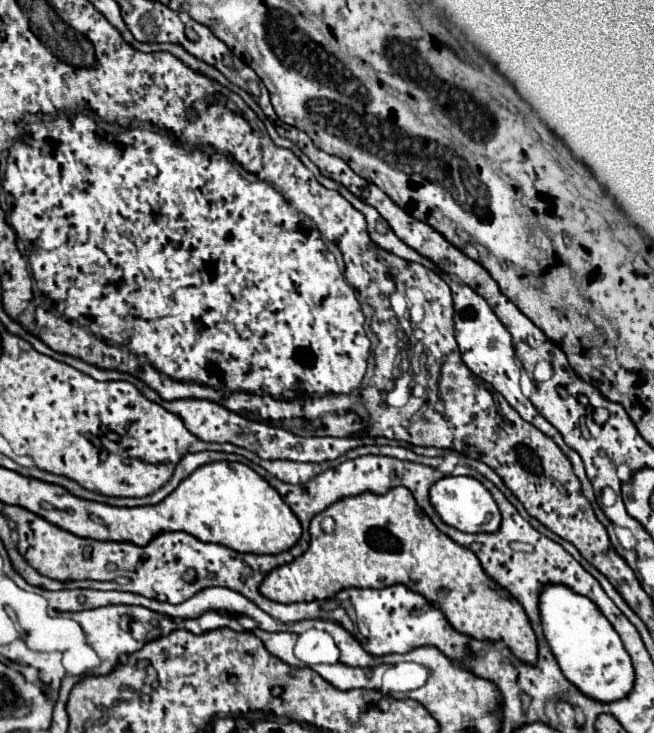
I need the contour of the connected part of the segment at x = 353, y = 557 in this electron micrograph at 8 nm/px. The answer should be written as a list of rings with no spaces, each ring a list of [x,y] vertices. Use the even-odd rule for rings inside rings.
[[[397,486],[389,490],[389,494],[377,496],[371,492],[343,498],[335,504],[331,504],[327,510],[317,514],[311,520],[311,544],[309,550],[295,558],[291,564],[283,564],[267,574],[267,578],[261,584],[261,594],[269,600],[281,602],[281,604],[293,604],[293,602],[313,602],[313,600],[327,600],[333,598],[339,590],[345,588],[387,588],[393,584],[405,584],[411,590],[423,594],[433,606],[437,606],[449,624],[475,640],[491,640],[491,642],[505,642],[509,650],[525,664],[537,664],[537,638],[529,624],[529,618],[523,610],[523,606],[495,580],[491,580],[483,568],[477,556],[465,548],[453,542],[449,536],[441,534],[437,526],[429,520],[429,516],[419,508],[413,494]],[[325,516],[333,516],[337,526],[333,534],[325,534],[321,530],[321,520]]]

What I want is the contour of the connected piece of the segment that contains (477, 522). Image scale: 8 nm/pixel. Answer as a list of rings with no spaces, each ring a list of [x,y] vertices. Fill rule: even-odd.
[[[447,476],[441,478],[431,486],[429,492],[431,504],[435,506],[437,514],[443,518],[445,524],[469,532],[469,534],[491,534],[497,532],[501,526],[501,512],[497,508],[497,502],[489,494],[489,490],[475,478],[469,476]]]

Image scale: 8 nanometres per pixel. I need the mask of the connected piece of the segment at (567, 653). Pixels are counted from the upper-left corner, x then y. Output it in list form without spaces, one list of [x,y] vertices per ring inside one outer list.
[[[545,586],[539,598],[539,610],[545,638],[559,662],[559,668],[581,694],[603,704],[629,696],[635,682],[631,658],[615,628],[589,598],[573,594],[565,586]]]

